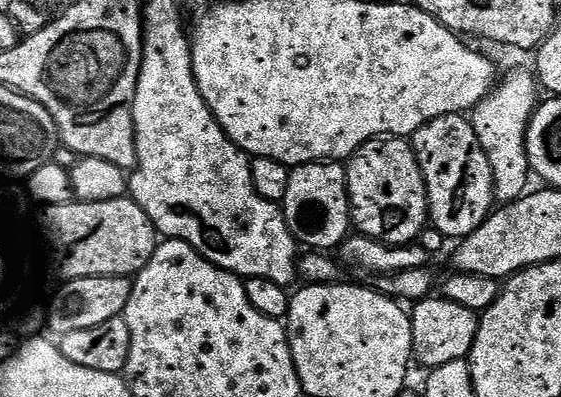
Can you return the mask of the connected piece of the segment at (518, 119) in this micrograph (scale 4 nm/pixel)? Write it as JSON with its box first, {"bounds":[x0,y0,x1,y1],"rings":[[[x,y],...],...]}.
{"bounds":[471,69,539,203],"rings":[[[532,69],[517,70],[509,75],[471,111],[471,121],[479,136],[481,147],[487,152],[493,168],[493,186],[498,203],[515,201],[526,193],[531,169],[525,137],[528,126],[539,105],[539,79]]]}

